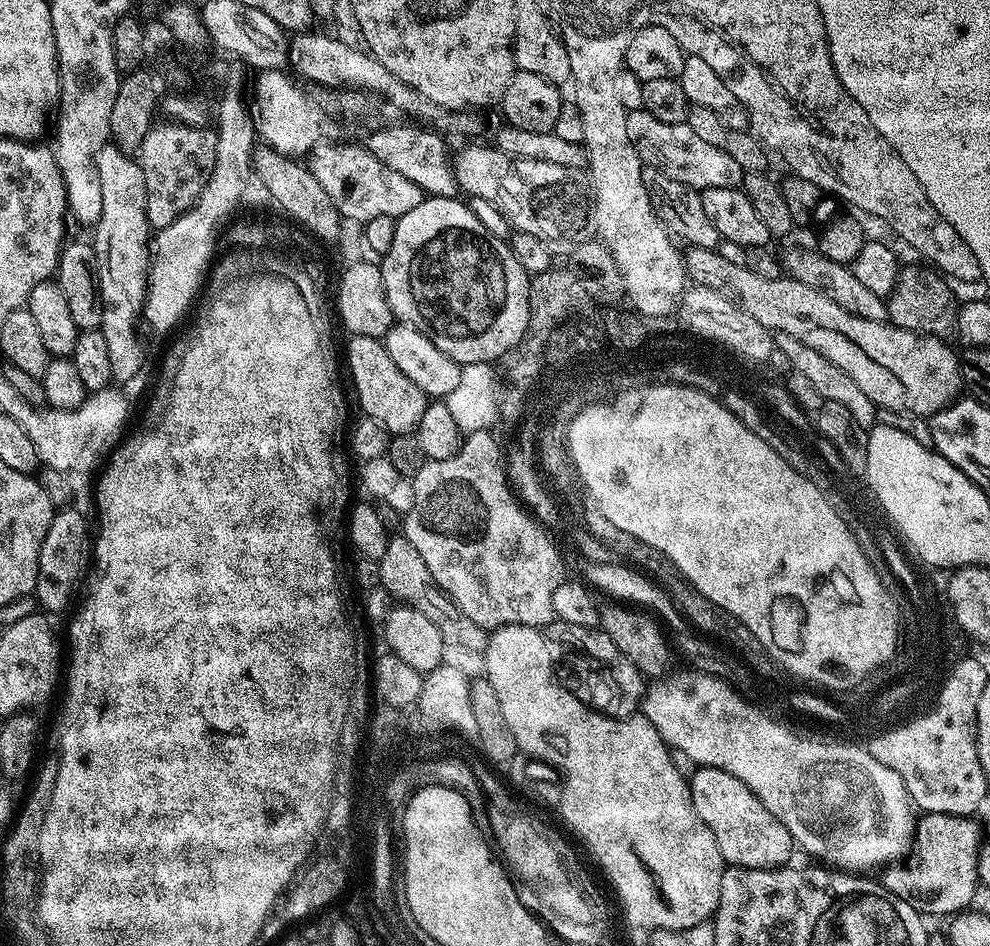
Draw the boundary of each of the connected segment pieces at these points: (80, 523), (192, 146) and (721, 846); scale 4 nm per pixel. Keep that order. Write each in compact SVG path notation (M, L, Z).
M65 507L53 515L50 530L46 530L46 538L42 542L42 550L38 554L38 578L34 595L39 607L48 614L62 611L71 602L72 595L75 594L80 579L82 579L81 584L85 579L86 569L90 564L88 524L84 521L83 514L72 507Z
M175 122L157 123L142 138L138 159L146 178L146 218L148 227L159 230L174 222L196 203L216 161L216 132L208 126L189 126Z
M697 767L696 773L690 777L688 789L698 818L710 826L710 834L714 834L714 842L718 842L718 850L722 850L722 858L729 865L779 868L791 861L788 859L794 849L792 835L748 787L734 778L734 774L726 774L726 770L717 768Z

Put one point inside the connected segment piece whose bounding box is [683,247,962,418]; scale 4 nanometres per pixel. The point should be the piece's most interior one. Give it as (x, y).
(901, 371)

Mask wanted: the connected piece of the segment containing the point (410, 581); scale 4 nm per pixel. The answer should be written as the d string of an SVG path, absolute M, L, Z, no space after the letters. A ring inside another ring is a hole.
M403 534L389 535L386 554L382 554L379 564L379 585L389 592L393 601L422 610L422 614L426 614L426 618L430 618L430 622L438 626L438 634L442 634L449 649L461 648L464 652L483 653L484 647L488 645L489 629L478 626L478 622L470 622L470 618L466 618L466 614L458 610L456 603L434 582L422 554L414 550L413 544Z

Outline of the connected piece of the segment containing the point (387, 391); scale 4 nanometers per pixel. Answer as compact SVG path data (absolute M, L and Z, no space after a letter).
M349 335L348 339L348 372L352 375L352 384L356 387L356 400L360 403L361 413L374 418L392 436L407 436L415 433L422 414L430 403L424 395L398 366L386 354L383 339L375 340L369 336Z

